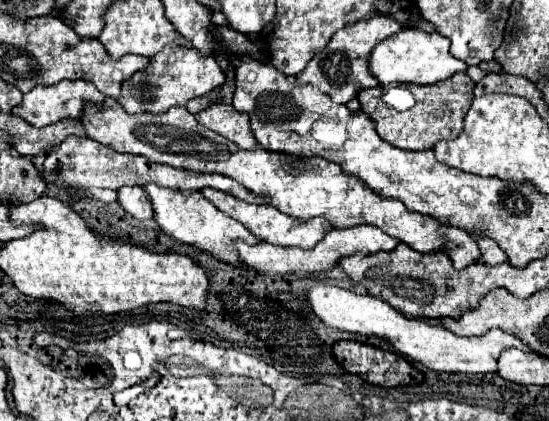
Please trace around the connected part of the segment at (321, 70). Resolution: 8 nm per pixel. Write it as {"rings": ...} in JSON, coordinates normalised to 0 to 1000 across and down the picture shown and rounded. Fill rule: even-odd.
{"rings":[[[685,38],[681,48],[659,48],[652,57],[634,57],[630,67],[616,71],[597,109],[587,124],[576,124],[576,133],[565,143],[565,152],[539,176],[539,190],[546,200],[572,200],[587,219],[594,219],[608,242],[630,247],[641,238],[656,214],[689,204],[681,195],[681,181],[674,181],[674,166],[667,162],[667,143],[674,128],[674,114],[689,100],[696,100],[703,86],[714,86],[729,76],[736,62],[718,48],[714,38]]]}

